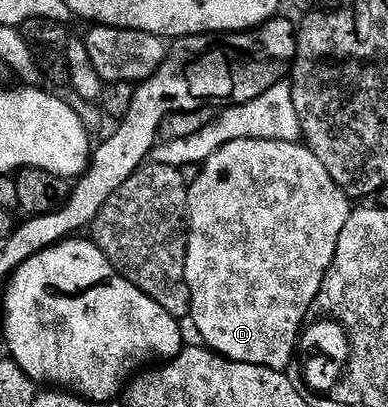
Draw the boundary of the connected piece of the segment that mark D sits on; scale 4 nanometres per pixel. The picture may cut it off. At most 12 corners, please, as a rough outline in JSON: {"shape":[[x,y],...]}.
{"shape":[[300,142],[189,183],[204,346],[288,370],[351,200]]}

